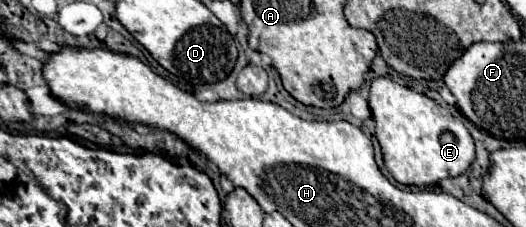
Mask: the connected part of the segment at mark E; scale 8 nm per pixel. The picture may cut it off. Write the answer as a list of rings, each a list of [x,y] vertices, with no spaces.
[[[378,77],[370,83],[368,105],[376,123],[376,137],[382,147],[384,165],[398,183],[436,185],[446,177],[466,173],[466,169],[472,165],[476,153],[468,129],[430,97],[390,79]]]

